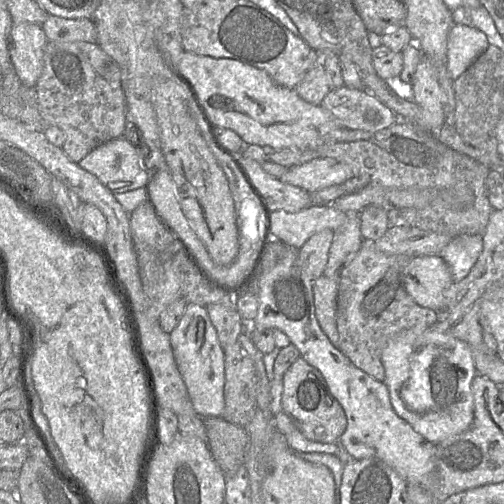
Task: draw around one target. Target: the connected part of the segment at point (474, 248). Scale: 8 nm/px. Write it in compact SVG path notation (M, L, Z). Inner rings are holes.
M462 234L453 238L440 250L454 282L461 282L470 273L483 250L482 234Z

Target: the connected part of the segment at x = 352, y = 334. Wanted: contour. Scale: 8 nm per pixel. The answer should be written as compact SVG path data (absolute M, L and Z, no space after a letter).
M364 240L356 257L343 270L339 279L336 312L338 349L354 366L378 381L384 381L385 378L381 353L390 339L409 329L427 329L439 318L439 313L418 305L406 292L402 282L402 272L409 258L411 257L387 255L377 249L375 241Z

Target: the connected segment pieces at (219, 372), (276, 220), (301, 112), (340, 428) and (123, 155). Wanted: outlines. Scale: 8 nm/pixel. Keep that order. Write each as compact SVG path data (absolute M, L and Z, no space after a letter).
M187 304L180 323L170 333L170 343L177 368L196 413L201 417L221 417L225 407L224 351L203 305Z
M312 204L296 213L284 210L272 211L272 239L300 249L312 235L324 229L335 231L346 219L346 214L333 205Z
M184 51L176 66L209 124L236 132L247 145L273 149L315 148L340 126L321 105L303 100L295 89L277 84L268 73L231 58L213 58Z
M299 356L285 372L282 381L282 411L290 417L295 427L312 442L337 443L347 427L347 418L320 371Z
M124 137L99 145L78 164L113 194L142 188L151 177L139 149Z

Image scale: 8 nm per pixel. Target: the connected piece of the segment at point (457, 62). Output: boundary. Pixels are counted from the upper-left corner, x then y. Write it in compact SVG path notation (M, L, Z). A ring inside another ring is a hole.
M454 24L449 32L447 46L447 70L454 82L488 48L487 36L481 30L462 24Z

